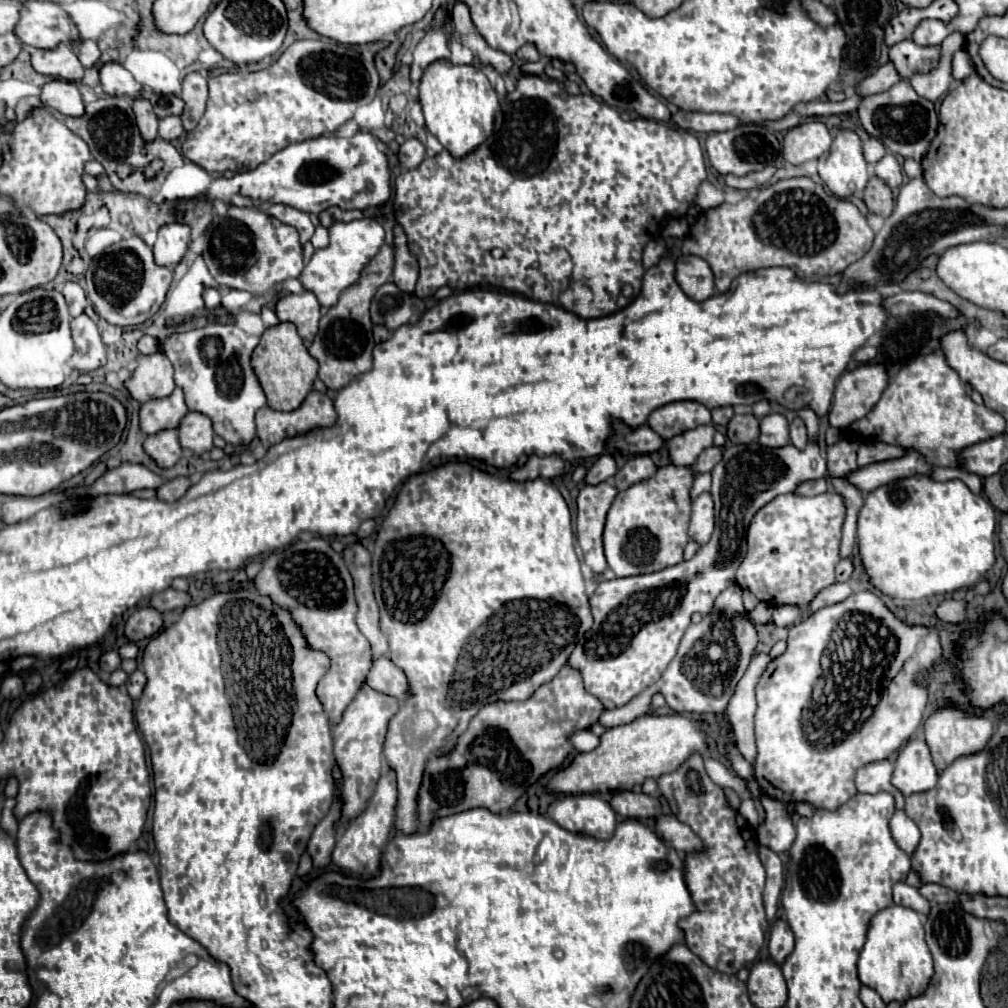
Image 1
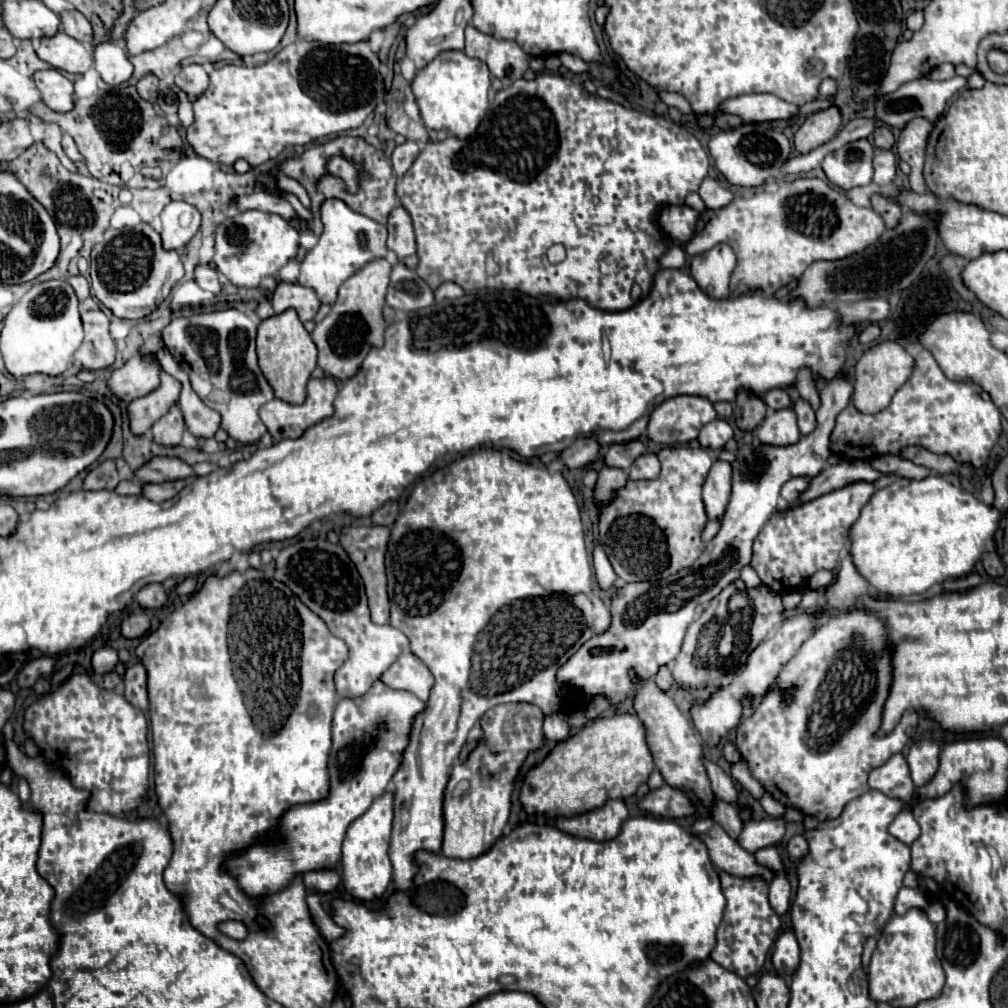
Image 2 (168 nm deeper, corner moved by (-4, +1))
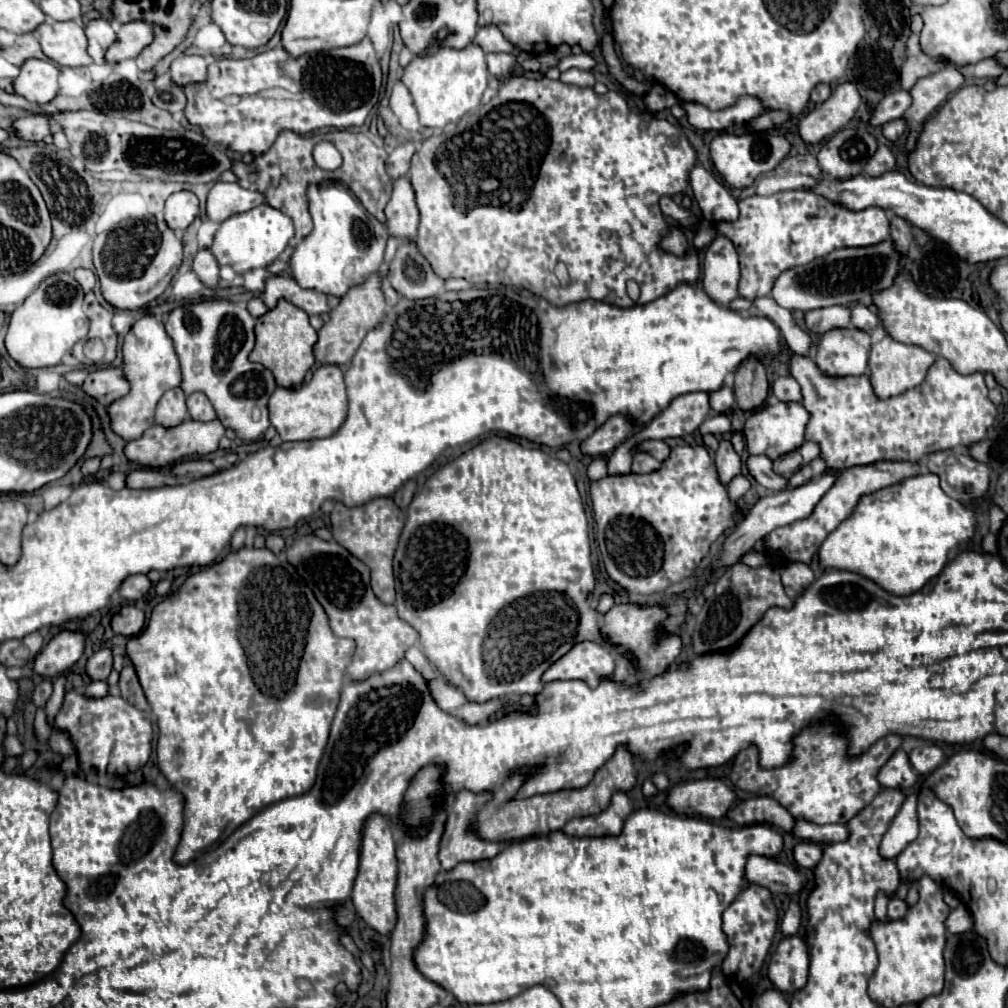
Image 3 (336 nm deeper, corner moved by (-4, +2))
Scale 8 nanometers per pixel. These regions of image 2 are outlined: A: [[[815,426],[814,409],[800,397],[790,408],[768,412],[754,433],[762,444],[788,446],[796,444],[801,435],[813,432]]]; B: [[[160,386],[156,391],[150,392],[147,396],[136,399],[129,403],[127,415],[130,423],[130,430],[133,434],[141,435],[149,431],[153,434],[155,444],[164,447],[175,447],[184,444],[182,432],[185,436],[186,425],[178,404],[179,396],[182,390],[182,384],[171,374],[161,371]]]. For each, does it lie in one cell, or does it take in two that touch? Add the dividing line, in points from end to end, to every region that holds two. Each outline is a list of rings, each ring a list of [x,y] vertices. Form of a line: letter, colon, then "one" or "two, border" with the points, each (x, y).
A: two, border (792, 406), (796, 413), (797, 427), (801, 434)
B: two, border (176, 405), (162, 415), (151, 426), (151, 430)

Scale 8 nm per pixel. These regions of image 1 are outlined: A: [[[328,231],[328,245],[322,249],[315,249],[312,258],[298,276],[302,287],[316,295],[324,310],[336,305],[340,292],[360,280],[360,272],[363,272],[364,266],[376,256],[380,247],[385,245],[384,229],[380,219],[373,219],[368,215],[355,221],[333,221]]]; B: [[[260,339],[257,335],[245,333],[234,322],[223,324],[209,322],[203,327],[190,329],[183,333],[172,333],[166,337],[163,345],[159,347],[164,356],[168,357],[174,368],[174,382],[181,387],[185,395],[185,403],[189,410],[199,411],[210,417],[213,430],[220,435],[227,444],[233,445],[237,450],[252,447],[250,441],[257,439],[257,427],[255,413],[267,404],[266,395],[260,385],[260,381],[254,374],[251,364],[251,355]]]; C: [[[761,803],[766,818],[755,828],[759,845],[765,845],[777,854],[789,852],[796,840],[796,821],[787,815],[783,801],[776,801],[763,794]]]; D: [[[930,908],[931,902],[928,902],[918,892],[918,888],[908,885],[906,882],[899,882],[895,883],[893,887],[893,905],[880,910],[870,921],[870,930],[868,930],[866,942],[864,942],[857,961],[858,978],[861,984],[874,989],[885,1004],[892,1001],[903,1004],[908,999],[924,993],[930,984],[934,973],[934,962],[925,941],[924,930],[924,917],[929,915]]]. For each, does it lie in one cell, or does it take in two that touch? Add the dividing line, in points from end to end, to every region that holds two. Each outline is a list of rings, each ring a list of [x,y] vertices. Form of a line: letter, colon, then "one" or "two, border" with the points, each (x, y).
A: one
B: one
C: one
D: two, border (893, 904), (913, 908), (923, 917)

